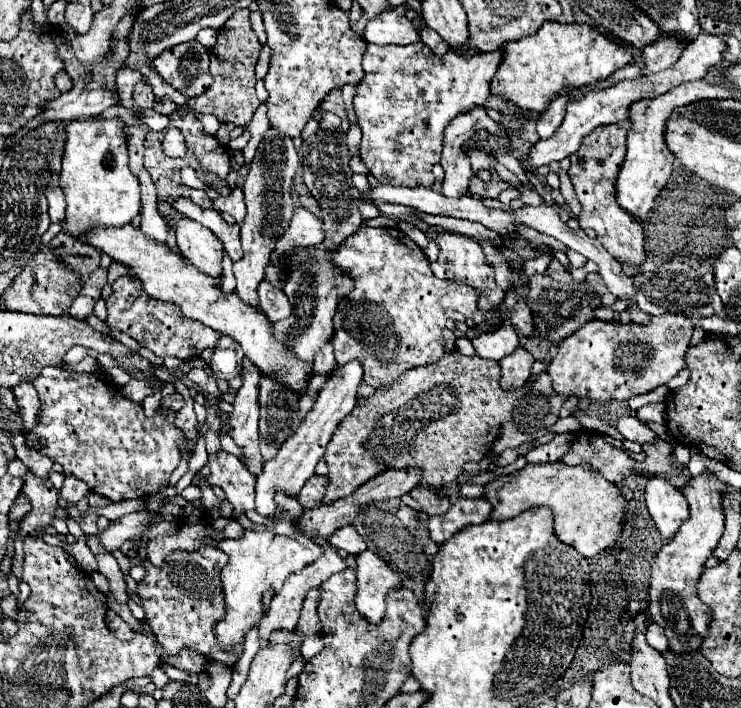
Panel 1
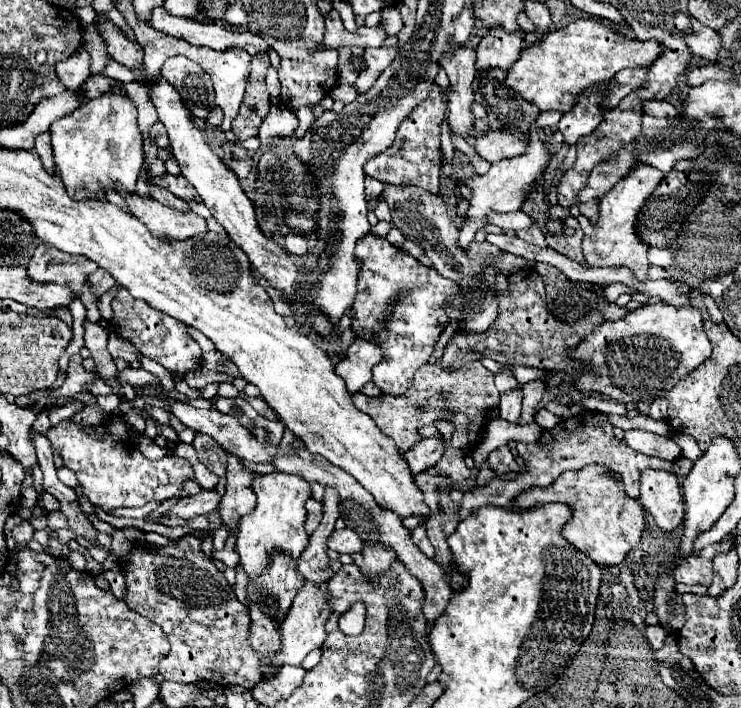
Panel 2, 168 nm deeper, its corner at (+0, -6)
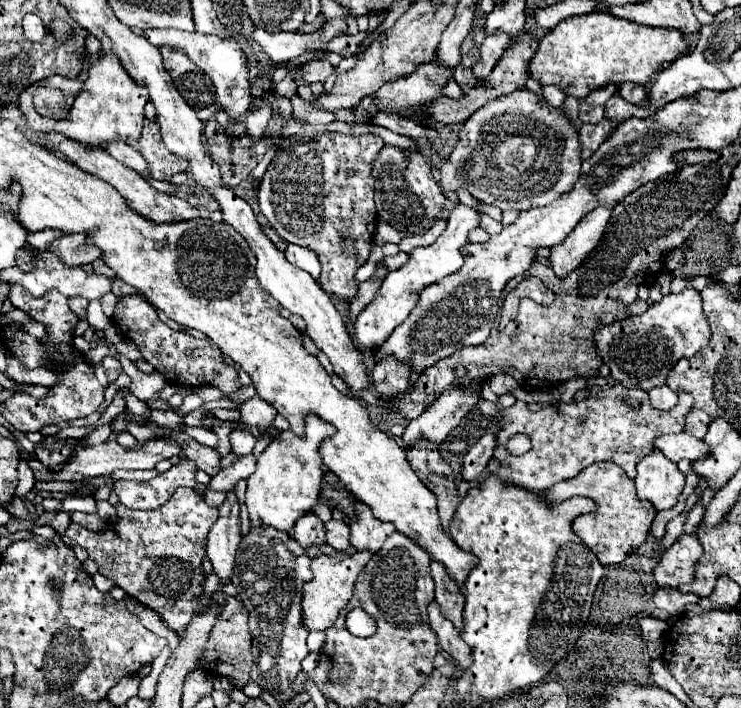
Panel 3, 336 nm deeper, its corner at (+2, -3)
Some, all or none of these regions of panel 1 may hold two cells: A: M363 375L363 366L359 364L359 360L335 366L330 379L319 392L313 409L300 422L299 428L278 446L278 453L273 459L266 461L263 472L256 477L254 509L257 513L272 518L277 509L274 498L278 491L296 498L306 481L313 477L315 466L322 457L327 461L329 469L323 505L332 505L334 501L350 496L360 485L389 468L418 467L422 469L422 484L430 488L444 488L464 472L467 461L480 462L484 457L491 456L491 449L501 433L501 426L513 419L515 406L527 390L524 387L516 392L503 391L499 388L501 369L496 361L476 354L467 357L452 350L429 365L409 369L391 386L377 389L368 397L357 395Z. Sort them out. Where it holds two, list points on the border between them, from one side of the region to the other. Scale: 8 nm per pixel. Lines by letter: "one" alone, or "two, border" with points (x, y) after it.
A: two, border (356, 394), (354, 406), (332, 433), (332, 437), (326, 445), (324, 456)

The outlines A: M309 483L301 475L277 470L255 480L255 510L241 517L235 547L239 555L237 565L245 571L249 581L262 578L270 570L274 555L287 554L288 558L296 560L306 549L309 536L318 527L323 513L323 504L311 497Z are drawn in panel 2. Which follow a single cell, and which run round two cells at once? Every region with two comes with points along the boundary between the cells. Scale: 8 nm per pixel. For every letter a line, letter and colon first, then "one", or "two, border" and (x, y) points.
A: two, border (311, 497), (304, 502), (306, 513), (304, 526), (309, 534)

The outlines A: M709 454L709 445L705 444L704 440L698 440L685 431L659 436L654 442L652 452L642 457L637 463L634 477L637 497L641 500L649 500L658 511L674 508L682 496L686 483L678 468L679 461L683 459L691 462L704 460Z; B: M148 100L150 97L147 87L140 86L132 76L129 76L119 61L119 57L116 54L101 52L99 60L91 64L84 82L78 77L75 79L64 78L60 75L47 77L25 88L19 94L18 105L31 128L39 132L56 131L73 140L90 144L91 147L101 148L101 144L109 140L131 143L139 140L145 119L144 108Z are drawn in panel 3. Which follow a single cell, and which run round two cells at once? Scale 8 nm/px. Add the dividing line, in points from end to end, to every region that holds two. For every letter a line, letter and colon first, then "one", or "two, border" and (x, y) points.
A: two, border (654, 448), (660, 449), (677, 463)
B: two, border (84, 82), (76, 94), (68, 114), (54, 126), (54, 130)

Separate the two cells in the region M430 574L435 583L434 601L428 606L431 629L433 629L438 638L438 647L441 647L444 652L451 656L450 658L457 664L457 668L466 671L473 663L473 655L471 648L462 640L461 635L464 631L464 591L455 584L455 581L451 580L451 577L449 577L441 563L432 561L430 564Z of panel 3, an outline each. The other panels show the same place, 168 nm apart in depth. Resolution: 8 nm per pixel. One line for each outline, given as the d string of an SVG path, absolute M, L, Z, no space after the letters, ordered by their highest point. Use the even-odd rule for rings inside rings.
M432 561L430 574L435 583L434 601L439 605L442 616L451 621L453 626L462 633L464 631L464 591L451 580L441 563Z
M432 601L428 606L428 616L431 629L438 638L438 647L451 656L451 660L457 664L457 668L466 671L473 663L471 648L462 640L461 633L453 626L453 623L442 616L437 602Z

